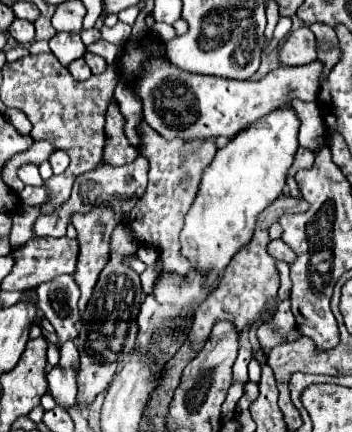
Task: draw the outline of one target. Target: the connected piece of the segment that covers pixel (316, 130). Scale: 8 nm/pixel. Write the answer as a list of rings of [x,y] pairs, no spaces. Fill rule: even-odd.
[[[301,99],[291,101],[291,109],[301,121],[299,127],[299,145],[311,151],[317,151],[317,137],[325,133],[325,125],[321,119],[321,109],[317,103],[307,103]]]

